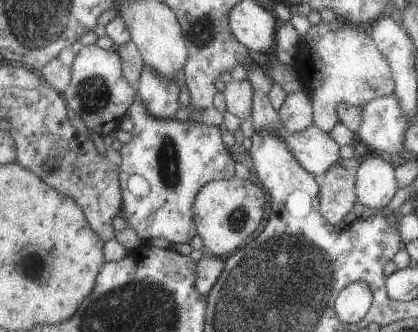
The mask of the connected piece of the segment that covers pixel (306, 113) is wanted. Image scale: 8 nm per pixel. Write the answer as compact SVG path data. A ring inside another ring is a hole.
M307 91L288 94L285 103L278 110L282 125L290 133L302 133L313 124L313 101Z

